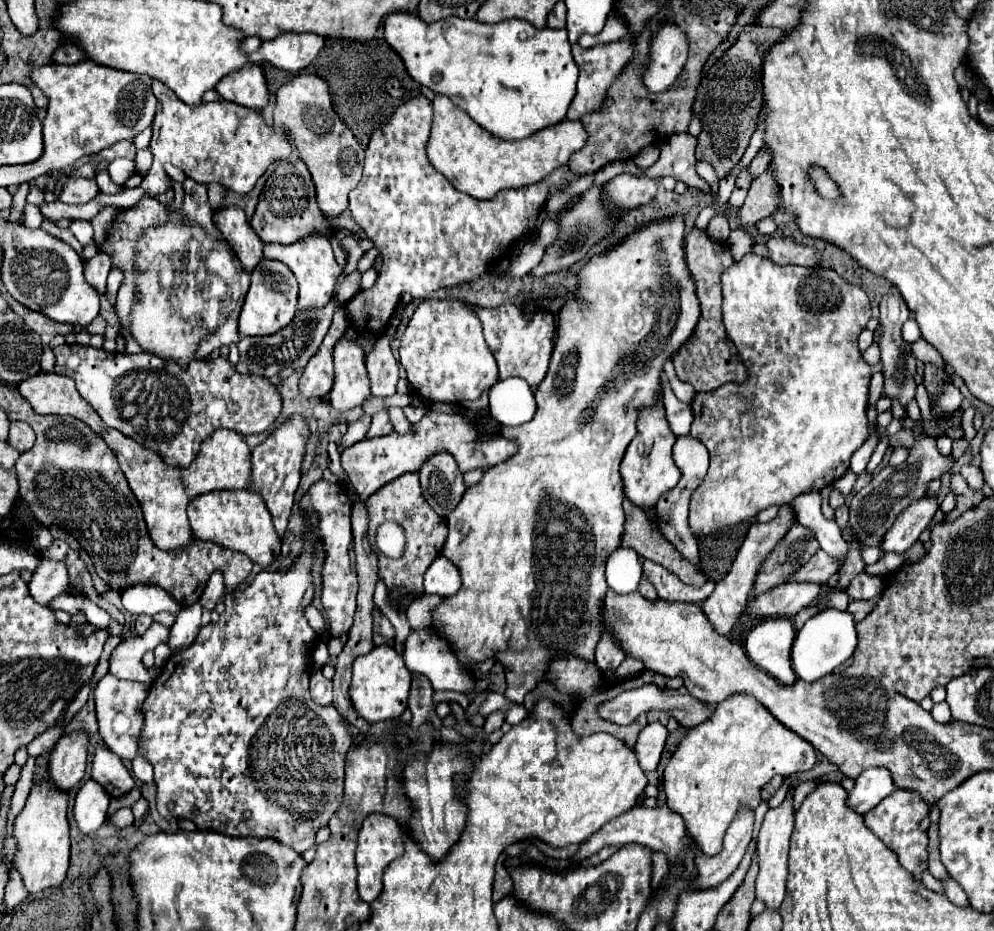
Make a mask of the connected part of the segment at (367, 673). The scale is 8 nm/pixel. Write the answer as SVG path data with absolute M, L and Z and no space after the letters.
M388 644L376 646L370 654L360 656L354 662L352 684L350 684L350 700L356 712L366 722L378 722L388 718L398 718L406 710L408 692L410 692L410 670L404 664L404 658Z

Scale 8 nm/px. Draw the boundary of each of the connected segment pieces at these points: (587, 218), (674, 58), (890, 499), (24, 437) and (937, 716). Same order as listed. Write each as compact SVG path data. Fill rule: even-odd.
M592 186L590 190L586 190L582 194L582 200L572 206L568 212L562 214L560 218L560 236L556 238L554 244L550 244L544 252L544 258L542 258L542 264L536 266L532 270L534 276L546 276L546 274L552 274L552 272L558 272L562 268L568 268L572 264L576 264L578 260L582 260L586 256L586 252L602 238L606 236L606 232L612 228L612 216L604 214L600 210L600 186Z
M666 24L664 28L660 28L660 32L654 34L650 50L652 60L648 72L644 74L644 84L650 92L664 92L672 86L672 82L684 68L688 56L686 36L678 26Z
M920 438L908 456L908 464L900 464L894 468L882 468L856 496L850 504L850 526L856 530L858 538L868 546L880 546L882 536L890 530L896 516L906 510L912 502L922 500L928 494L928 482L934 478L942 478L952 470L956 460L952 454L942 454L936 448L936 438Z
M12 422L10 424L10 436L8 436L10 446L14 446L20 454L28 452L34 444L34 430L24 424L24 422Z
M946 702L934 704L934 708L930 710L930 714L932 714L932 718L934 718L936 722L950 722L950 708L948 708Z

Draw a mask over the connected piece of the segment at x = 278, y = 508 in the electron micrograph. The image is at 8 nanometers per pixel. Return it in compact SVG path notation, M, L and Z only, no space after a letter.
M292 416L282 422L262 444L252 450L252 474L248 492L256 492L262 496L268 512L272 514L276 532L284 538L288 516L294 504L294 492L298 488L302 476L302 460L306 454L306 442L310 438L310 426L302 416Z

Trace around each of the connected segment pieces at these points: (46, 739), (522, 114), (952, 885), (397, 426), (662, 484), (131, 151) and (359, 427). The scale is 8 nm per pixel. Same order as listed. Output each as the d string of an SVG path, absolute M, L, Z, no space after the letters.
M64 722L56 724L54 728L48 728L46 732L38 734L30 744L28 744L28 754L30 756L42 756L46 752L50 752L56 744L56 740L64 734Z
M396 12L388 14L384 20L384 38L402 56L408 74L416 82L428 86L436 94L448 96L460 110L468 112L478 126L504 140L522 140L542 128L558 124L566 118L566 110L576 94L578 66L570 52L566 28L538 30L526 20L482 24L474 18L462 20L456 16L424 24L416 14Z
M946 876L944 880L940 880L940 884L942 884L942 888L944 888L944 896L946 896L950 902L954 902L954 904L958 904L958 906L968 906L968 898L966 898L964 890L962 890L950 876Z
M392 410L392 412L390 412L390 420L392 420L394 430L396 430L398 434L412 432L412 422L404 416L404 410Z
M658 402L654 408L644 408L638 418L638 434L626 448L624 460L620 464L620 476L624 486L624 496L632 500L638 508L654 508L662 494L672 490L680 480L680 470L672 460L672 446L676 436L670 432L664 406Z
M123 140L99 153L102 153L102 157L105 157L108 161L111 161L116 157L127 157L130 160L134 160L136 152L137 149L131 141Z
M366 416L366 418L362 418L362 420L354 422L354 424L350 424L348 426L348 432L342 436L342 442L340 442L342 448L350 448L352 444L360 442L364 438L368 426L370 426L370 416Z

